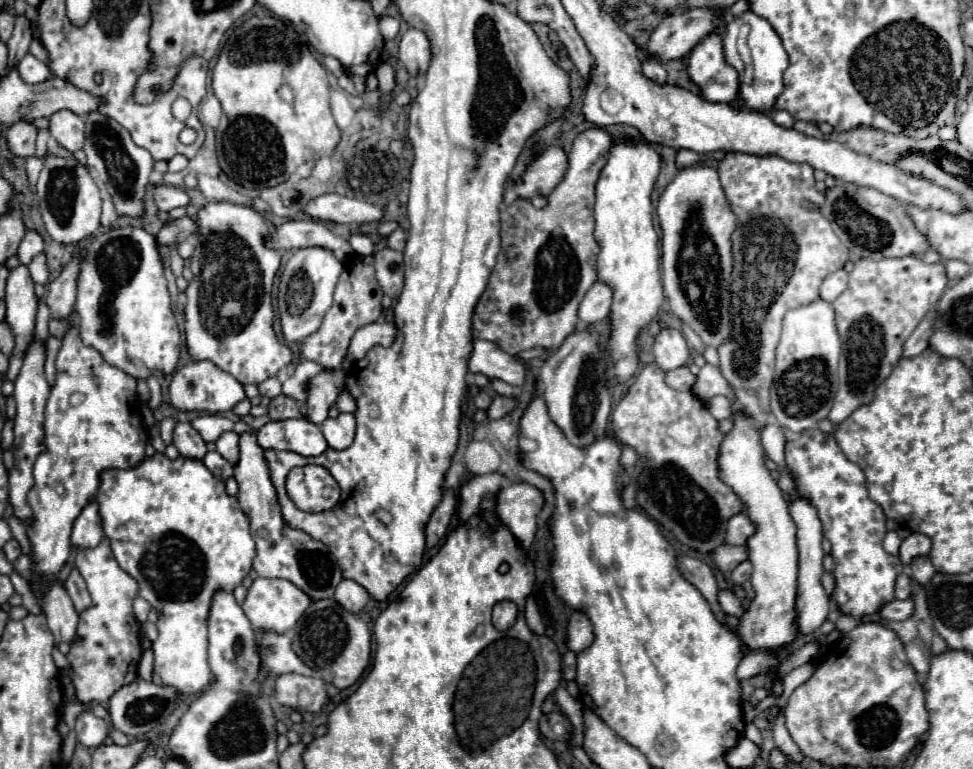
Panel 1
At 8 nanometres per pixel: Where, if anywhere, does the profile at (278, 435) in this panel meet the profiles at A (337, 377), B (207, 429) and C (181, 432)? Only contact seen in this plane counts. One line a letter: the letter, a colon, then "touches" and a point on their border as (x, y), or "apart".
A: touches (312, 421)
B: apart
C: apart

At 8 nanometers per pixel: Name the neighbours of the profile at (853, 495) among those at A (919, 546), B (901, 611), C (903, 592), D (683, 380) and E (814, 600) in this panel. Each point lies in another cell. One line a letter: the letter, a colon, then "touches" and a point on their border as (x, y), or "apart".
A: touches (901, 562)
B: touches (886, 604)
C: touches (895, 583)
D: apart
E: touches (816, 513)

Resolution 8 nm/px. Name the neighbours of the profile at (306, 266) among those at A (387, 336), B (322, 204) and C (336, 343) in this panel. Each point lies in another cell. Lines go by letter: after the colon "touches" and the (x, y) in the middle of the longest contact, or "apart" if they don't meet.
A: apart
B: apart
C: touches (330, 305)

